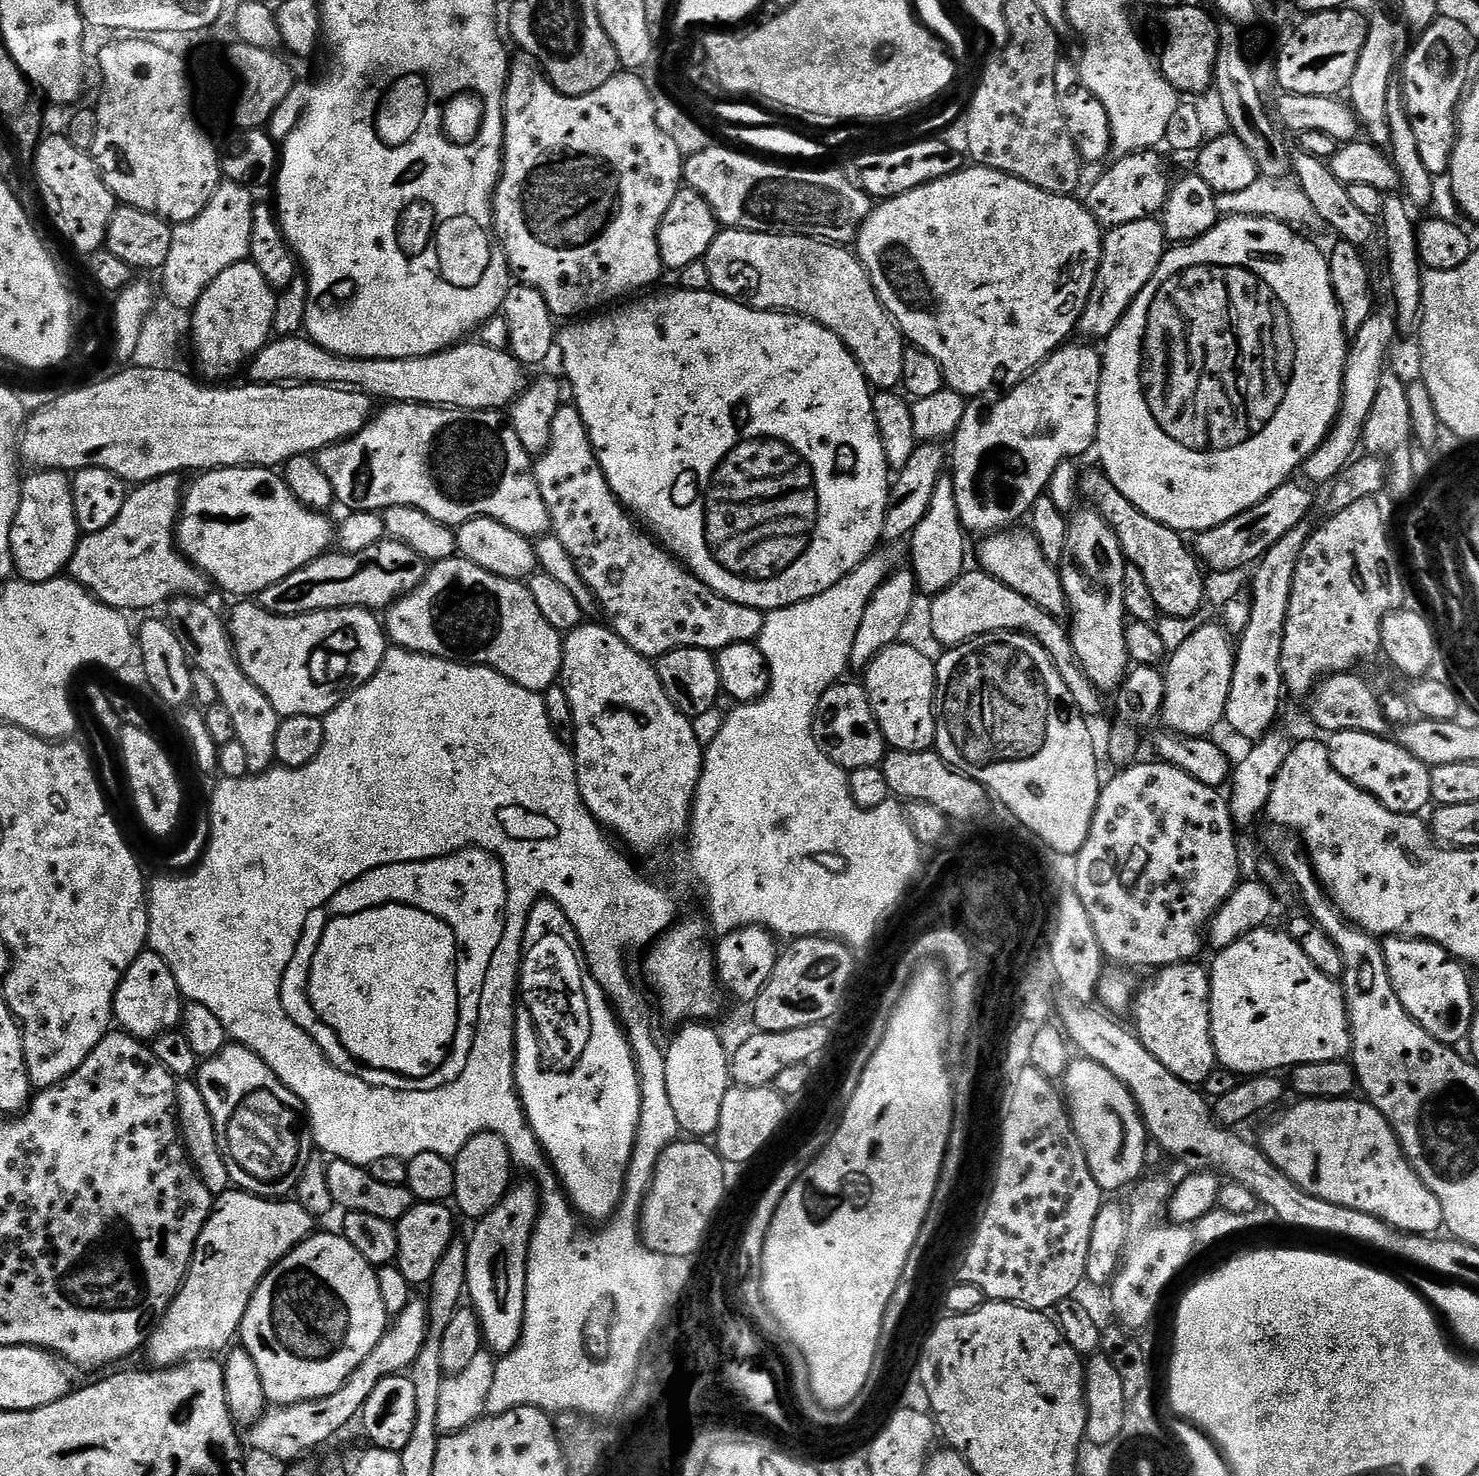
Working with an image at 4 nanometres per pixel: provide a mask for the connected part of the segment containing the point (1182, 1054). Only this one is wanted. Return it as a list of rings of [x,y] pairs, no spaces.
[[[1189,962],[1187,964],[1171,964],[1169,968],[1161,968],[1155,973],[1156,976],[1148,985],[1143,985],[1142,990],[1137,991],[1136,999],[1130,1009],[1130,1016],[1136,1019],[1134,1031],[1139,1036],[1142,1046],[1174,1074],[1182,1082],[1193,1086],[1203,1086],[1206,1078],[1218,1066],[1212,1031],[1210,1030],[1210,986],[1212,978],[1207,967],[1204,968],[1200,962]]]

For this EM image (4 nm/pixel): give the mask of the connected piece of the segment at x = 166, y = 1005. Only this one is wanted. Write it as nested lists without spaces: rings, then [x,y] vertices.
[[[151,950],[140,953],[140,957],[128,967],[124,981],[116,987],[112,1003],[115,1023],[130,1036],[141,1042],[151,1042],[164,1032],[171,1032],[179,1025],[182,1011],[182,997],[170,966]]]

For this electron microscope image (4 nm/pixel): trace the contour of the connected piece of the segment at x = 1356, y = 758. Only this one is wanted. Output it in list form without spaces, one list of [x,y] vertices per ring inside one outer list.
[[[1358,730],[1333,732],[1326,740],[1330,762],[1334,770],[1342,774],[1342,778],[1346,778],[1366,794],[1378,798],[1378,802],[1382,802],[1386,810],[1407,816],[1423,813],[1423,808],[1433,803],[1430,790],[1432,769],[1418,762],[1418,758],[1414,758],[1395,739],[1388,739],[1387,735],[1375,736]]]

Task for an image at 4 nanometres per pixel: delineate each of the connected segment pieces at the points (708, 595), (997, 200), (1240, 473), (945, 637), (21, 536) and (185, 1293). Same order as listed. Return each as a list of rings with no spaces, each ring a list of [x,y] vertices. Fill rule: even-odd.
[[[561,403],[558,414],[554,414],[554,422],[550,422],[550,446],[535,461],[534,467],[542,502],[546,502],[551,535],[556,536],[570,554],[582,582],[596,595],[599,611],[602,616],[604,612],[603,619],[607,627],[617,632],[622,642],[629,644],[638,654],[659,658],[679,648],[705,648],[715,654],[731,644],[759,641],[765,617],[761,609],[722,598],[692,575],[651,535],[636,529],[637,521],[616,499],[606,482],[604,471],[592,449],[586,422],[582,422],[582,414],[576,409],[575,403]]]
[[[964,166],[960,171],[950,174],[941,180],[930,181],[892,199],[877,203],[867,222],[860,228],[854,241],[854,251],[859,256],[862,266],[868,271],[870,282],[884,304],[897,328],[904,334],[905,341],[913,348],[921,348],[930,358],[934,358],[942,366],[944,383],[965,398],[984,398],[987,392],[995,388],[1011,390],[1024,381],[1032,371],[1040,365],[1050,353],[1055,352],[1069,339],[1071,332],[1077,331],[1080,316],[1084,313],[1086,302],[1090,298],[1090,290],[1094,286],[1094,278],[1098,274],[1098,266],[1102,258],[1104,232],[1099,221],[1088,209],[1087,203],[1076,201],[1075,195],[1059,196],[1046,190],[1038,190],[1038,186],[1030,186],[1030,182],[1022,182],[1004,172],[990,170],[979,166]]]
[[[1225,216],[1225,217],[1223,217],[1223,219],[1221,219],[1221,220],[1220,220],[1220,221],[1219,221],[1219,222],[1217,222],[1217,223],[1216,223],[1216,225],[1215,225],[1215,226],[1213,226],[1213,227],[1212,227],[1212,228],[1211,228],[1211,230],[1209,230],[1209,231],[1208,231],[1208,233],[1207,233],[1207,234],[1205,234],[1205,236],[1203,236],[1203,237],[1202,237],[1202,238],[1198,238],[1198,239],[1197,239],[1197,240],[1191,240],[1191,242],[1189,242],[1189,244],[1181,244],[1181,245],[1179,245],[1179,246],[1172,246],[1172,247],[1169,247],[1169,248],[1168,248],[1168,249],[1167,249],[1167,251],[1165,251],[1165,254],[1164,254],[1164,257],[1163,257],[1163,258],[1162,258],[1162,262],[1161,262],[1161,263],[1160,263],[1160,265],[1159,265],[1159,266],[1158,266],[1158,270],[1157,270],[1157,271],[1156,271],[1156,273],[1155,273],[1155,274],[1154,274],[1154,278],[1150,278],[1150,282],[1146,282],[1146,286],[1145,286],[1145,287],[1144,287],[1144,289],[1143,289],[1143,290],[1142,290],[1142,294],[1138,294],[1138,298],[1137,298],[1137,299],[1136,299],[1136,301],[1135,301],[1135,302],[1134,302],[1134,303],[1133,303],[1133,304],[1132,304],[1132,305],[1131,305],[1131,306],[1130,306],[1130,310],[1129,310],[1129,311],[1128,311],[1128,312],[1127,312],[1127,313],[1126,313],[1126,315],[1125,315],[1125,316],[1124,316],[1124,317],[1123,317],[1123,318],[1122,318],[1122,322],[1118,322],[1118,326],[1117,326],[1117,327],[1116,327],[1116,328],[1115,328],[1115,330],[1114,330],[1114,331],[1113,331],[1113,332],[1112,332],[1112,333],[1110,333],[1110,334],[1109,334],[1109,335],[1108,335],[1108,336],[1107,336],[1107,337],[1106,337],[1106,343],[1105,343],[1105,344],[1104,344],[1104,345],[1103,345],[1103,347],[1104,347],[1104,346],[1105,346],[1105,348],[1102,348],[1102,367],[1101,367],[1101,369],[1100,369],[1100,393],[1099,393],[1099,394],[1098,394],[1098,434],[1097,434],[1097,435],[1096,435],[1096,443],[1095,443],[1095,445],[1094,445],[1094,448],[1095,448],[1095,451],[1096,451],[1096,452],[1097,452],[1097,453],[1098,453],[1098,452],[1099,452],[1099,451],[1100,451],[1100,464],[1099,464],[1099,467],[1100,467],[1100,468],[1101,468],[1101,469],[1102,469],[1102,470],[1103,470],[1103,472],[1105,472],[1105,474],[1106,474],[1106,475],[1108,475],[1108,477],[1109,477],[1109,478],[1110,478],[1110,482],[1114,482],[1114,486],[1115,486],[1115,487],[1116,487],[1116,488],[1117,488],[1117,489],[1118,489],[1118,491],[1119,491],[1119,492],[1120,492],[1120,493],[1122,493],[1122,494],[1123,494],[1123,495],[1124,495],[1124,497],[1125,497],[1125,498],[1126,498],[1126,499],[1127,499],[1127,500],[1129,500],[1129,501],[1130,501],[1130,503],[1132,503],[1132,505],[1133,505],[1133,506],[1134,506],[1134,507],[1136,507],[1136,509],[1137,509],[1137,510],[1138,510],[1138,511],[1139,511],[1139,512],[1141,512],[1141,513],[1142,513],[1142,514],[1146,514],[1146,515],[1147,515],[1147,516],[1149,516],[1149,517],[1150,517],[1150,518],[1154,518],[1154,522],[1162,522],[1162,523],[1163,523],[1163,524],[1164,524],[1164,525],[1166,525],[1166,527],[1167,527],[1167,528],[1172,528],[1172,529],[1174,529],[1174,530],[1175,530],[1175,531],[1176,531],[1176,532],[1179,532],[1179,533],[1181,533],[1181,534],[1195,534],[1195,533],[1198,533],[1198,532],[1205,532],[1205,531],[1206,531],[1206,530],[1210,530],[1210,529],[1211,529],[1211,528],[1213,528],[1213,527],[1214,527],[1214,526],[1222,526],[1222,522],[1230,522],[1230,518],[1234,518],[1234,517],[1235,517],[1235,516],[1237,516],[1237,515],[1238,515],[1238,514],[1242,514],[1242,513],[1243,513],[1243,512],[1245,512],[1245,511],[1246,511],[1246,510],[1250,510],[1250,506],[1254,506],[1254,505],[1255,505],[1255,504],[1256,504],[1256,503],[1258,503],[1258,502],[1259,502],[1259,501],[1260,501],[1260,500],[1261,500],[1261,499],[1262,499],[1262,498],[1266,498],[1266,497],[1267,497],[1267,496],[1269,496],[1269,495],[1270,495],[1270,494],[1274,494],[1274,490],[1278,490],[1278,489],[1279,489],[1279,488],[1280,488],[1280,487],[1281,487],[1281,486],[1282,486],[1282,485],[1284,485],[1284,484],[1286,484],[1286,483],[1288,483],[1288,482],[1289,482],[1289,481],[1291,481],[1291,480],[1292,480],[1292,479],[1293,479],[1293,477],[1295,477],[1295,476],[1296,476],[1296,475],[1297,475],[1297,473],[1299,473],[1299,472],[1300,472],[1300,471],[1301,471],[1301,468],[1302,468],[1302,465],[1303,465],[1303,462],[1304,462],[1304,459],[1306,459],[1306,457],[1308,457],[1308,456],[1309,456],[1309,455],[1310,455],[1310,454],[1314,454],[1314,453],[1315,453],[1315,452],[1316,452],[1316,451],[1318,451],[1318,449],[1319,449],[1319,448],[1320,448],[1320,447],[1322,447],[1322,445],[1323,445],[1323,444],[1324,444],[1324,441],[1325,441],[1325,440],[1327,440],[1327,439],[1328,439],[1328,433],[1329,433],[1329,432],[1331,432],[1331,431],[1332,431],[1332,429],[1333,429],[1333,427],[1334,427],[1334,425],[1335,425],[1335,423],[1336,423],[1336,415],[1337,415],[1337,414],[1339,414],[1339,413],[1340,413],[1340,399],[1341,399],[1341,398],[1342,398],[1342,382],[1343,382],[1343,381],[1344,381],[1344,367],[1345,367],[1345,366],[1346,366],[1346,358],[1347,358],[1347,357],[1348,357],[1348,345],[1349,345],[1349,343],[1350,343],[1350,336],[1349,336],[1349,333],[1347,333],[1347,332],[1345,332],[1345,331],[1344,331],[1344,314],[1343,314],[1343,312],[1341,312],[1341,310],[1340,310],[1340,307],[1339,307],[1339,306],[1338,306],[1338,302],[1337,302],[1337,301],[1336,301],[1336,295],[1335,295],[1335,294],[1334,294],[1334,290],[1333,290],[1333,289],[1332,289],[1332,283],[1331,283],[1331,282],[1330,282],[1330,266],[1329,266],[1329,265],[1328,265],[1328,258],[1327,258],[1327,255],[1325,255],[1325,253],[1324,253],[1324,252],[1323,252],[1323,251],[1322,251],[1322,252],[1321,252],[1321,253],[1320,253],[1320,248],[1319,248],[1319,246],[1318,246],[1318,245],[1316,245],[1316,244],[1311,244],[1311,242],[1310,242],[1310,241],[1308,241],[1308,240],[1307,240],[1307,239],[1308,239],[1308,240],[1311,240],[1311,239],[1309,239],[1309,237],[1308,237],[1308,236],[1307,236],[1307,235],[1304,235],[1304,234],[1301,234],[1301,233],[1300,233],[1300,232],[1299,232],[1299,231],[1297,231],[1297,229],[1294,229],[1294,228],[1291,228],[1291,226],[1290,226],[1290,225],[1289,225],[1289,224],[1285,224],[1285,223],[1284,223],[1284,221],[1283,221],[1283,220],[1267,220],[1267,219],[1266,219],[1266,218],[1262,218],[1262,217],[1261,217],[1261,216]]]
[[[965,571],[949,588],[931,597],[930,621],[940,645],[965,644],[968,640],[990,636],[994,632],[1023,632],[1025,636],[1038,641],[1042,650],[1046,650],[1062,682],[1066,682],[1066,690],[1070,690],[1070,698],[1074,698],[1081,714],[1086,718],[1098,715],[1104,708],[1105,697],[1100,689],[1093,686],[1090,678],[1086,678],[1074,650],[1069,625],[1061,617],[1052,616],[1042,606],[1030,602],[1030,598],[1018,594],[1018,590],[1010,590],[1010,586],[1006,586],[990,573],[975,571]]]
[[[36,470],[31,474],[33,476],[29,480],[27,477],[20,485],[20,505],[10,530],[10,550],[15,575],[27,584],[37,584],[57,579],[67,569],[82,533],[74,514],[71,479],[65,473],[51,470]]]
[[[239,1190],[219,1193],[196,1239],[196,1249],[192,1251],[192,1261],[188,1263],[188,1275],[184,1277],[180,1291],[172,1299],[168,1311],[160,1317],[149,1335],[146,1345],[148,1360],[152,1363],[149,1365],[156,1370],[173,1368],[185,1360],[223,1353],[237,1339],[240,1323],[250,1306],[250,1298],[256,1293],[262,1278],[283,1256],[290,1254],[290,1250],[298,1247],[307,1236],[313,1235],[312,1223],[314,1217],[292,1198],[251,1196]]]

